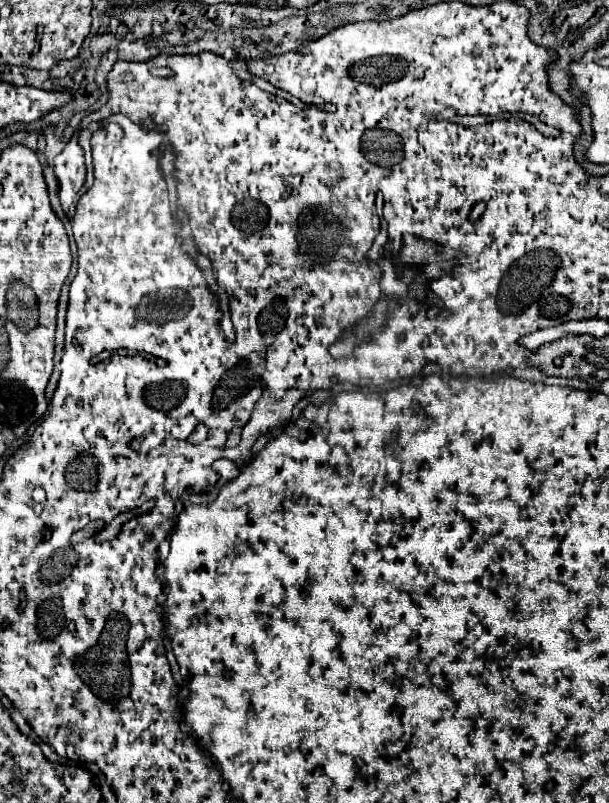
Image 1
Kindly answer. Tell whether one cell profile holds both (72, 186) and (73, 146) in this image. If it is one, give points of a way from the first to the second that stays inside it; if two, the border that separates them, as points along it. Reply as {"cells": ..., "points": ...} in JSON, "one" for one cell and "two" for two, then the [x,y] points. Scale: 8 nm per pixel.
{"cells":"one","points":[[65,181],[68,172]]}

